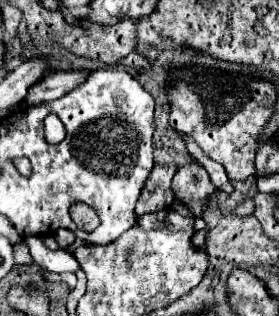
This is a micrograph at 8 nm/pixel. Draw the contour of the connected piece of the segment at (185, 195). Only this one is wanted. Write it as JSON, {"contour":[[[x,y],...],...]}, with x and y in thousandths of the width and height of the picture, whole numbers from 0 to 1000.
{"contour":[[[710,519],[638,532],[616,570],[624,627],[652,639],[695,690],[724,684],[724,658],[767,601],[774,589],[753,576],[746,544]]]}

